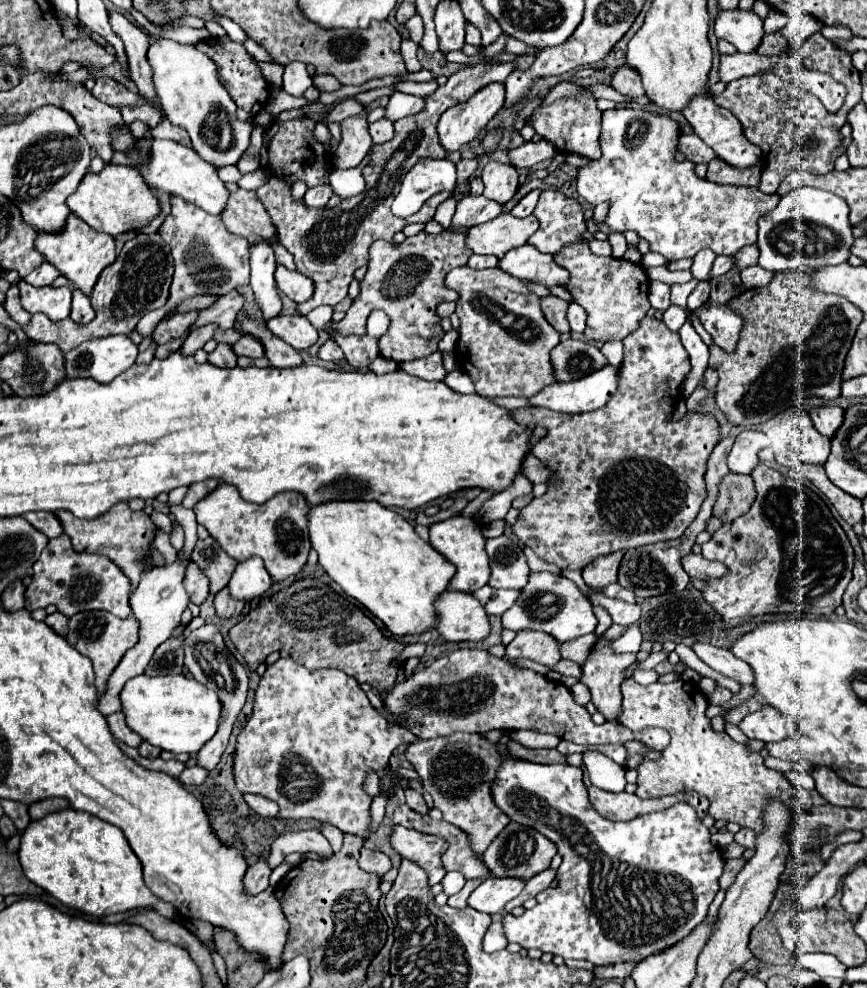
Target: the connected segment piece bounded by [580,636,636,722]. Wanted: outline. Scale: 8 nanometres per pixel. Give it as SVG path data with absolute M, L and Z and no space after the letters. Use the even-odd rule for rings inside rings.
M598 636L594 650L582 664L580 682L590 688L594 706L608 722L618 722L618 716L622 714L622 670L630 666L634 660L636 654L614 654L610 650L610 642Z

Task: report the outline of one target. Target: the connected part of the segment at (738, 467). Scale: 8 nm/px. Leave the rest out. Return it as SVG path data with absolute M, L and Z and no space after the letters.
M760 430L742 431L735 439L728 466L736 474L752 474L752 470L760 464L758 458L758 446L760 450L770 446L770 438Z

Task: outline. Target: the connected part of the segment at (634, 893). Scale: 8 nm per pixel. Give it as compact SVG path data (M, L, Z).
M512 756L502 758L498 772L496 772L496 780L490 786L490 794L494 804L514 822L536 828L540 834L544 834L546 838L550 838L556 846L558 846L558 854L562 856L562 864L556 872L556 880L558 886L554 890L544 890L536 896L538 906L534 906L532 910L526 910L522 916L514 916L514 914L502 914L502 928L504 928L504 936L508 938L508 942L516 942L520 944L524 950L530 948L538 948L542 952L550 952L554 956L562 956L562 958L578 958L578 960L588 960L594 966L608 966L608 964L618 964L618 962L640 962L646 956L670 948L672 944L680 942L684 936L688 936L704 918L708 912L710 902L714 900L716 892L718 892L718 880L722 876L724 870L724 856L722 850L718 850L716 846L710 844L710 832L708 828L698 820L696 810L688 804L676 804L664 812L650 812L650 814L642 814L636 816L628 822L612 822L602 818L600 814L596 814L596 810L592 810L592 804L588 802L586 796L586 786L582 782L582 770L570 764L536 764L536 762L528 762L528 760L518 760Z

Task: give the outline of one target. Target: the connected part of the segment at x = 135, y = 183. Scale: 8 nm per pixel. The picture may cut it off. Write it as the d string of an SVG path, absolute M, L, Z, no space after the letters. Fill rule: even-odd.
M106 164L100 174L88 172L84 182L68 196L68 208L80 216L96 232L106 232L112 236L124 232L138 232L150 224L160 214L160 204L156 194L148 188L144 178L134 166L114 166Z

